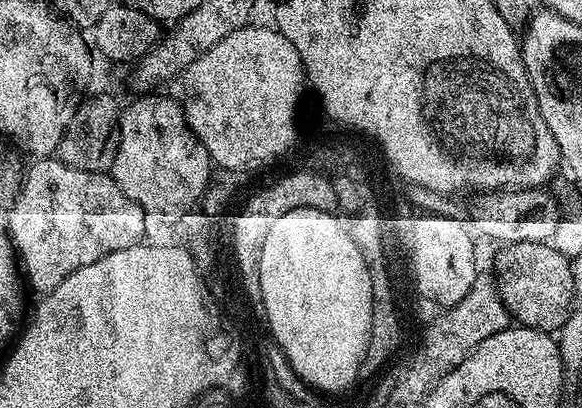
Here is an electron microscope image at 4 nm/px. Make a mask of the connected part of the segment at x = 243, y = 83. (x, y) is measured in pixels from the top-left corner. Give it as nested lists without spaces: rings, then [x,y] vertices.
[[[251,25],[236,29],[236,33],[228,33],[224,41],[212,45],[208,53],[192,61],[188,69],[168,84],[169,98],[182,106],[194,136],[210,154],[211,164],[218,159],[226,164],[240,164],[262,159],[262,156],[281,155],[292,147],[293,138],[298,136],[298,110],[302,107],[302,94],[308,91],[306,73],[292,41],[288,41],[281,31],[270,27]]]

